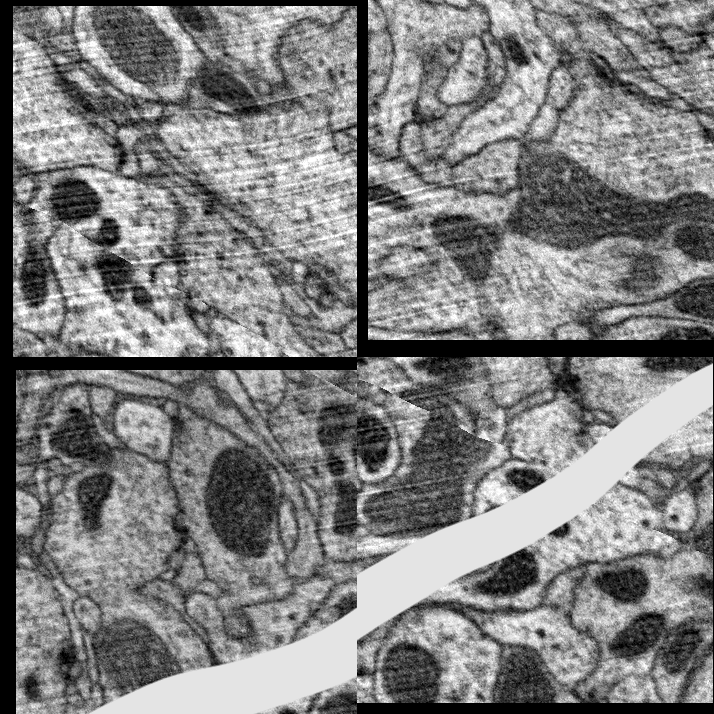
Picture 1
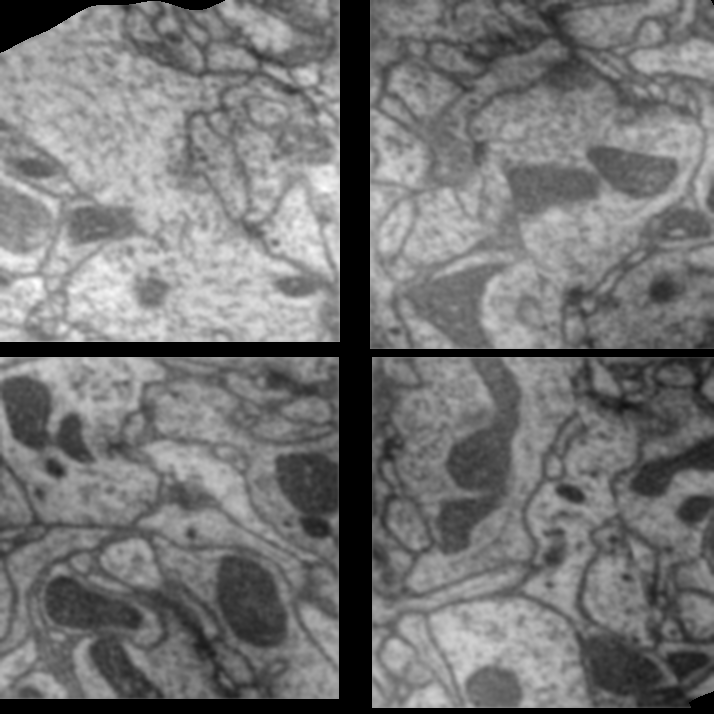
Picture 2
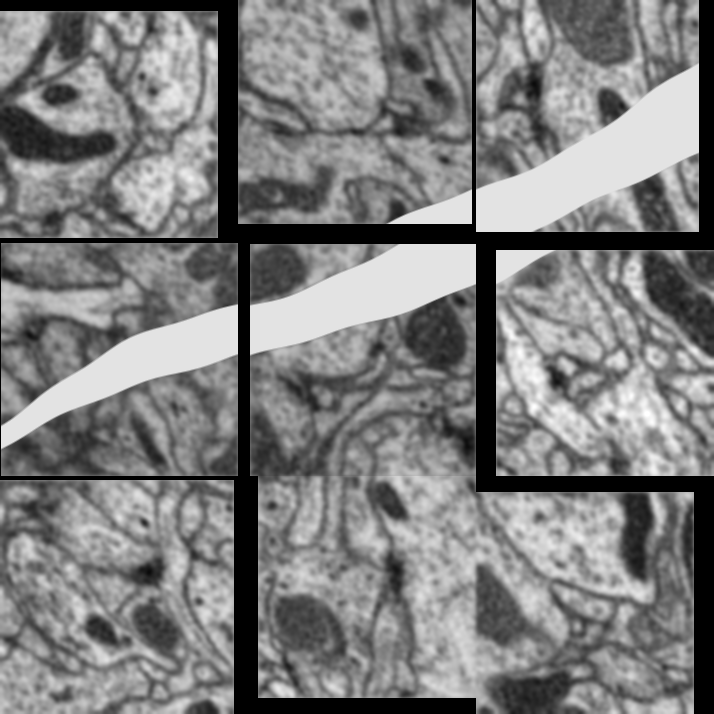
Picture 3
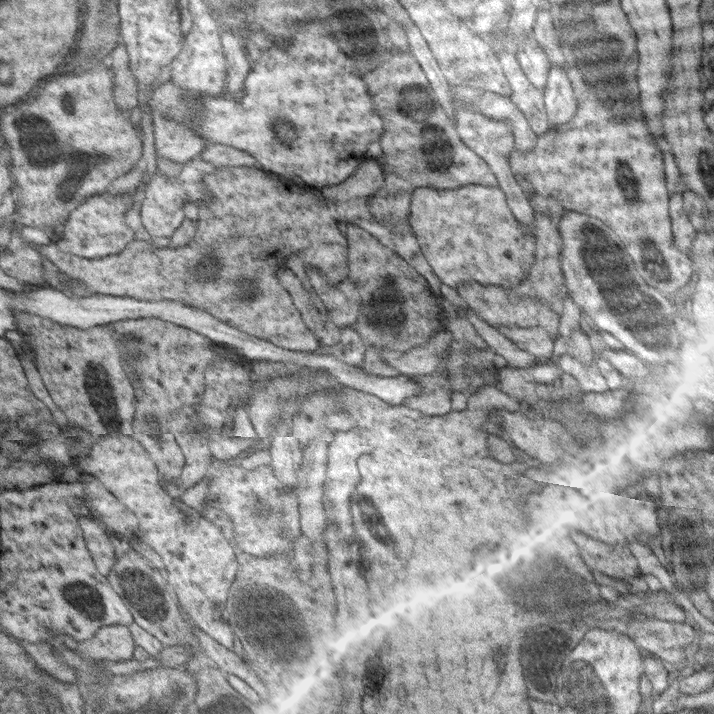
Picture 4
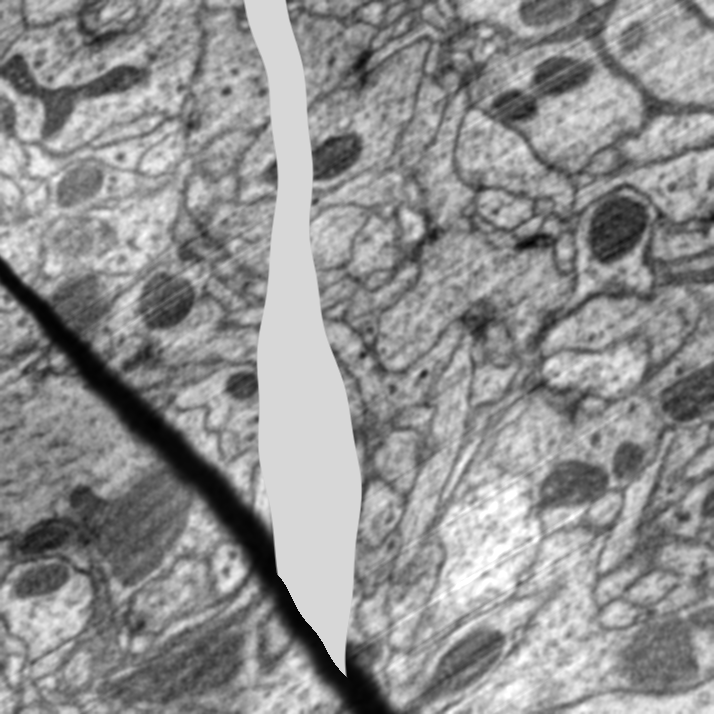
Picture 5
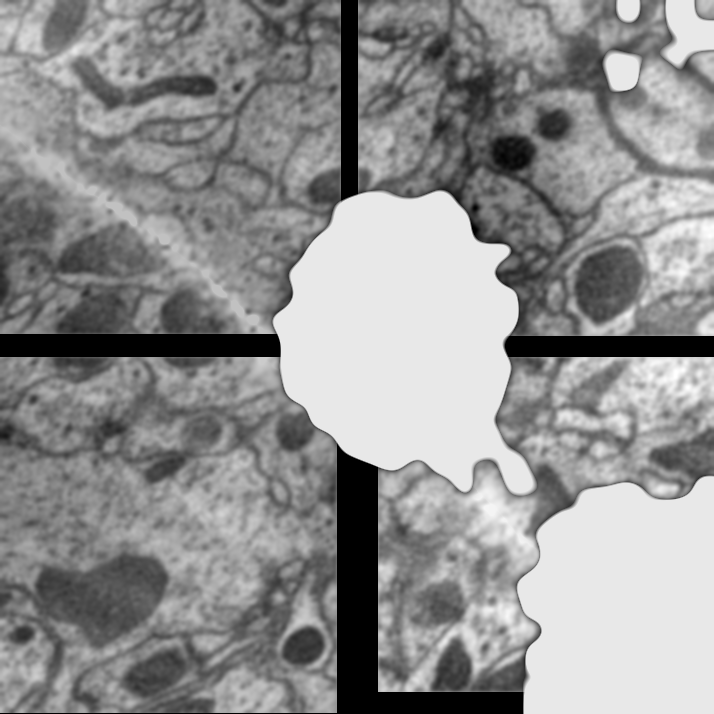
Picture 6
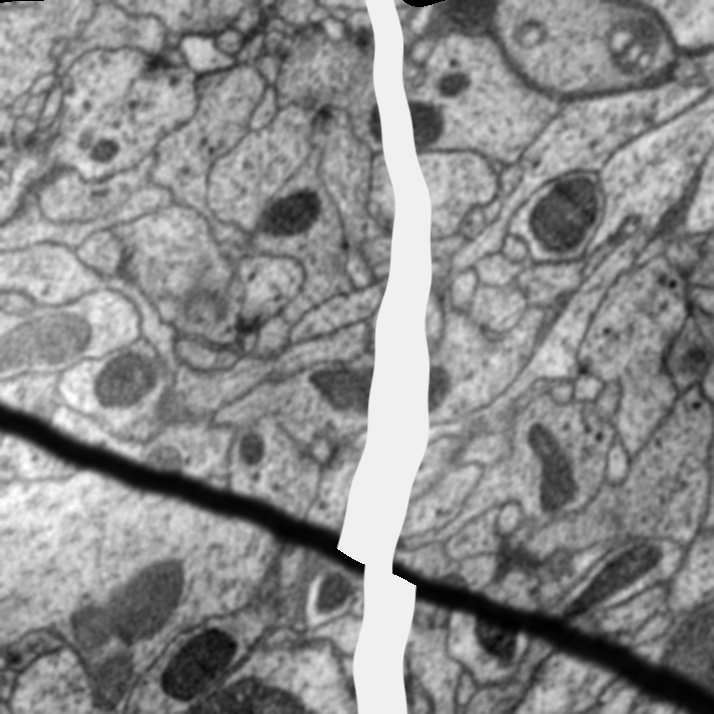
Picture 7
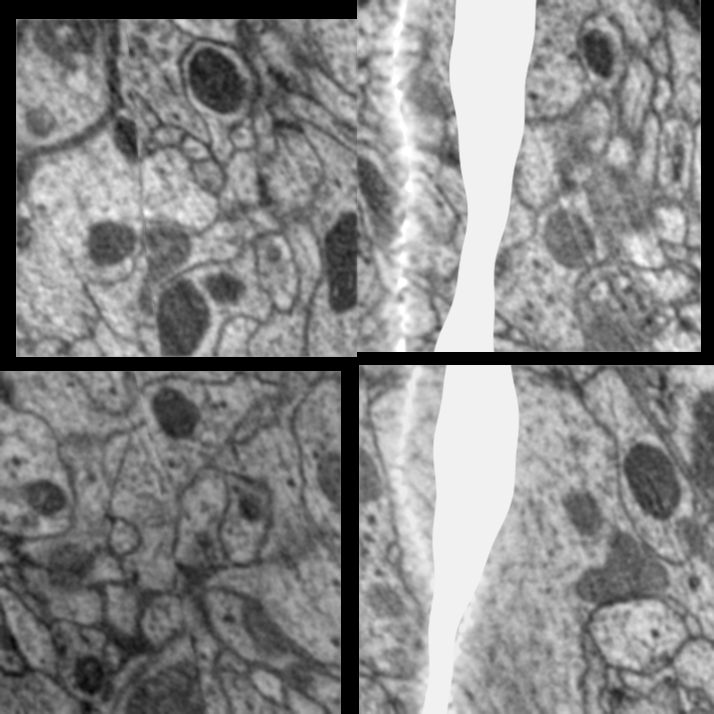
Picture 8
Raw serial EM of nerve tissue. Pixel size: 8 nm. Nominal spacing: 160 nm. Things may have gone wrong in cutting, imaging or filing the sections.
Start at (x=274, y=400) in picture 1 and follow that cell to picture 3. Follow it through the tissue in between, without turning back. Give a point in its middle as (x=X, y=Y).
(x=541, y=389)

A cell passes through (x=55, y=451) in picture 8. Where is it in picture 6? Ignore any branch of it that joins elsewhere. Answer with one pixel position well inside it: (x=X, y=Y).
(x=121, y=84)

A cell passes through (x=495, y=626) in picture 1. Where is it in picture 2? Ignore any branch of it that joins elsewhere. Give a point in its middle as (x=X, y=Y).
(x=617, y=593)

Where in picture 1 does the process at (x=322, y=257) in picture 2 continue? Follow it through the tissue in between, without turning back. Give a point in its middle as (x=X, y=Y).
(x=416, y=27)

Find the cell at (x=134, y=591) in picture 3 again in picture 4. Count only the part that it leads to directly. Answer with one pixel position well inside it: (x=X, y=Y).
(x=98, y=541)

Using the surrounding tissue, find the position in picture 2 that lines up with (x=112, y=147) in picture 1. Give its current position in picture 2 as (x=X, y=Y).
(x=51, y=331)

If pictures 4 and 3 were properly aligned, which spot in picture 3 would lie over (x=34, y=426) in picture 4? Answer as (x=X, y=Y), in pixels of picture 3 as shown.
(x=83, y=459)

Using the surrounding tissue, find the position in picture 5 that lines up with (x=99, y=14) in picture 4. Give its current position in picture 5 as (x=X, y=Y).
(x=712, y=123)

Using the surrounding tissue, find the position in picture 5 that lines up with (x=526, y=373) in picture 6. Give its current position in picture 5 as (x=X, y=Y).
(x=517, y=335)

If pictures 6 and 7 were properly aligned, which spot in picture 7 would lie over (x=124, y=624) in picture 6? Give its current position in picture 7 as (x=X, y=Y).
(x=158, y=616)

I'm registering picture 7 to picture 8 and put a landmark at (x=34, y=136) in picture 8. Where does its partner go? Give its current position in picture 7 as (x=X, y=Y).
(x=500, y=37)

